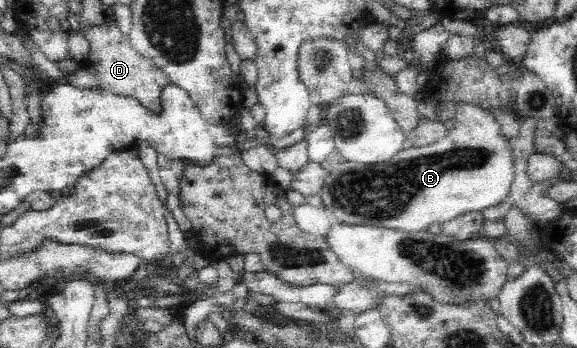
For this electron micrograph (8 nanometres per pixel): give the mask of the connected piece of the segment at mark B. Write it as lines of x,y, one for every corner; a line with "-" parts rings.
459,101
454,116
454,128
445,138
427,146
404,148
389,162
366,165
345,161
336,164
327,173
319,192
325,208
339,223
380,226
415,233
427,230
431,224
442,225
467,212
479,212
508,200
508,192
515,178
512,152
494,115
483,107

